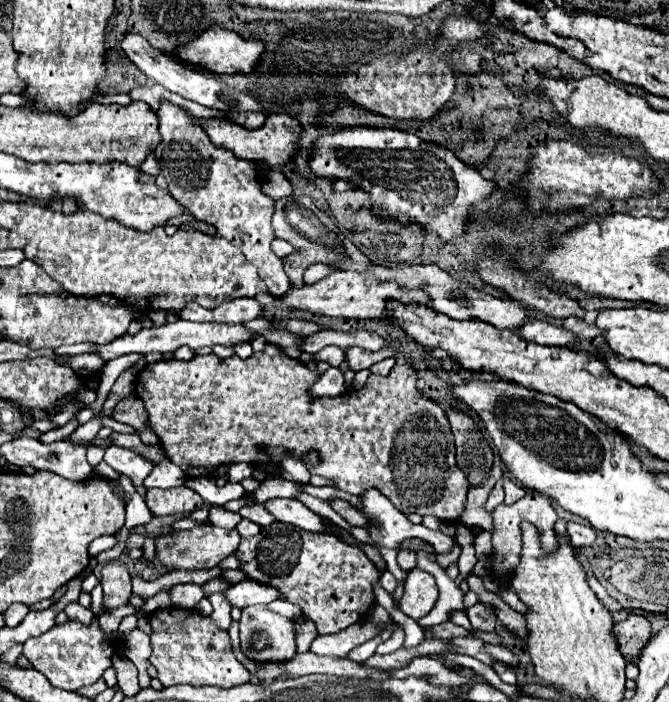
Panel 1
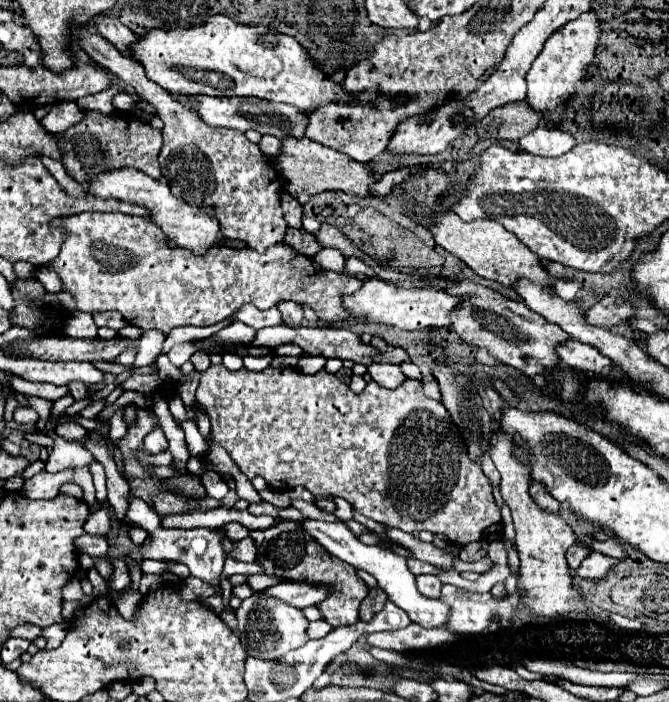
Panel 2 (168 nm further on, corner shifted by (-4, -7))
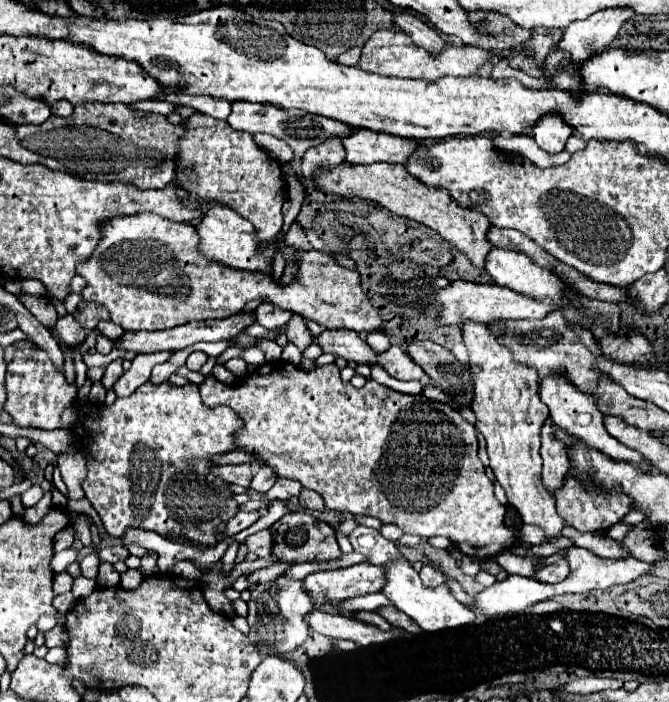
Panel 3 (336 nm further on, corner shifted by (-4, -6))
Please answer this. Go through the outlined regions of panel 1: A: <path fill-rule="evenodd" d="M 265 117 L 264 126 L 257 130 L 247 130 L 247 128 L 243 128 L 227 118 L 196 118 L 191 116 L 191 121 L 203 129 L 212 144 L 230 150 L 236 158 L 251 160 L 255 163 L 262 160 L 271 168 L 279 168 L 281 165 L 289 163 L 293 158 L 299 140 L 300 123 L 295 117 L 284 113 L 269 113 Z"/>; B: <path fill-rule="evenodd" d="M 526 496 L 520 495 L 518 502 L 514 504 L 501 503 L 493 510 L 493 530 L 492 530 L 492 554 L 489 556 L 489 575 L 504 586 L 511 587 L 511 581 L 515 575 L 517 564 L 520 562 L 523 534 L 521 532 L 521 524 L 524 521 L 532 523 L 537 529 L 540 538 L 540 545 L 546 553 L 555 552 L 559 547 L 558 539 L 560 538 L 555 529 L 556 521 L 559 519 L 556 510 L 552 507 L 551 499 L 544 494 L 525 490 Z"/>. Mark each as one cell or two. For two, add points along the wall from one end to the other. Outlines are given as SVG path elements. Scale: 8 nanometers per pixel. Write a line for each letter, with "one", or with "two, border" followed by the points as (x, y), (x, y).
A: one
B: one

